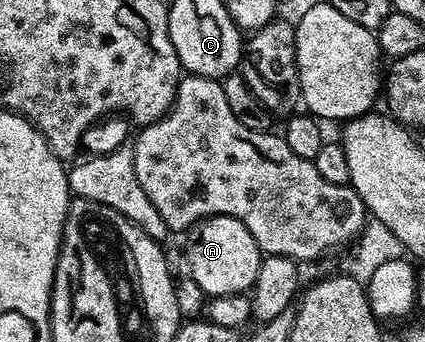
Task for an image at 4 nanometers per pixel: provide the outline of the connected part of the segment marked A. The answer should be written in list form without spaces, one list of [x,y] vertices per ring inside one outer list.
[[[208,216],[187,229],[187,236],[190,278],[202,286],[205,297],[238,296],[255,285],[262,253],[250,230],[238,218]]]

